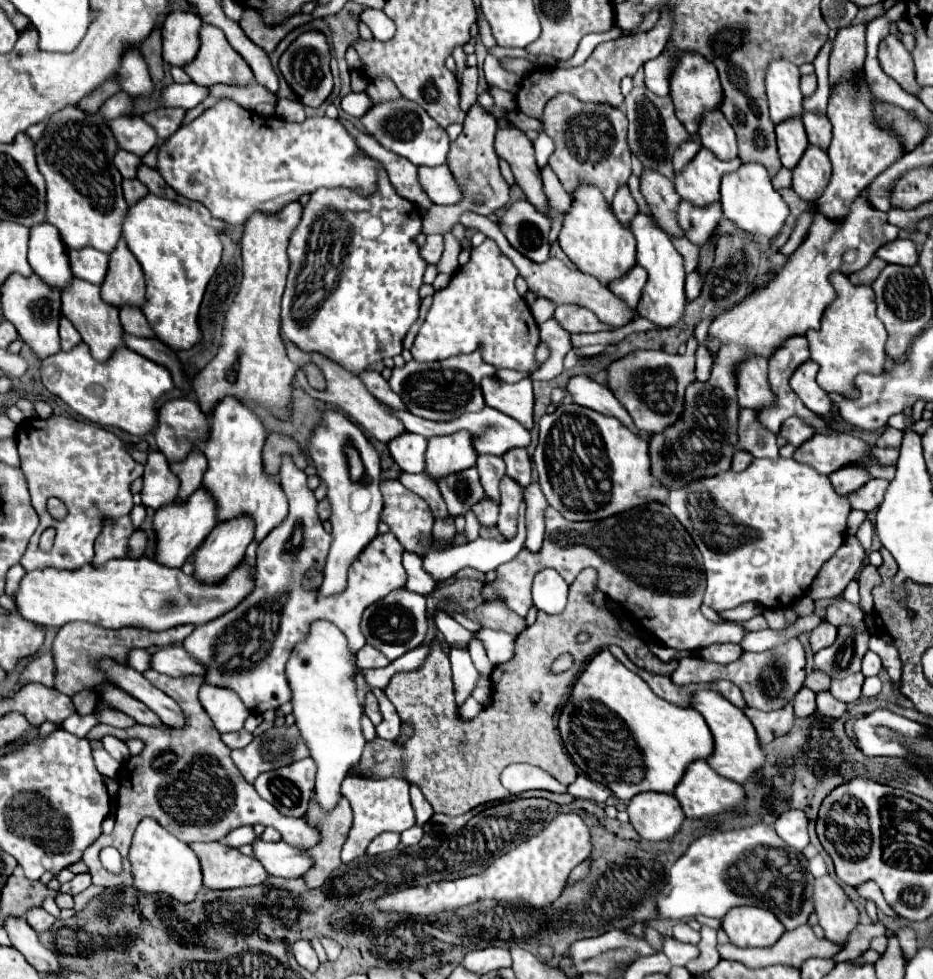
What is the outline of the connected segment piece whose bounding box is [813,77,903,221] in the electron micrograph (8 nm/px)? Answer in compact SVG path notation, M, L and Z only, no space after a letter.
M863 77L861 87L855 89L851 83L841 83L829 99L827 117L833 125L833 141L827 149L829 159L833 163L833 175L821 197L813 201L817 213L829 217L829 221L841 221L849 213L849 205L857 199L857 195L889 165L903 157L903 145L897 135L889 129L881 129L875 125L873 117L873 95L867 89Z

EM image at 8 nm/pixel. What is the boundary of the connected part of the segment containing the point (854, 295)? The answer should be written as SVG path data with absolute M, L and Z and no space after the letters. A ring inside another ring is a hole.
M833 273L829 281L837 297L823 311L819 331L807 331L809 351L811 359L821 367L817 373L817 383L827 393L853 393L853 377L857 377L857 373L881 373L885 367L887 331L875 315L877 303L871 285L853 285L843 273Z

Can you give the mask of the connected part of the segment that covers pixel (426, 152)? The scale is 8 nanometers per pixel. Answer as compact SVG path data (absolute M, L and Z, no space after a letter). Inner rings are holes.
M397 97L391 101L373 103L373 107L361 117L361 125L367 135L371 135L379 141L379 145L409 159L417 167L421 167L421 165L435 167L435 165L443 165L447 161L449 137L447 137L445 129L439 127L435 123L435 119L431 119L427 115L427 111L421 105L417 105L415 101Z

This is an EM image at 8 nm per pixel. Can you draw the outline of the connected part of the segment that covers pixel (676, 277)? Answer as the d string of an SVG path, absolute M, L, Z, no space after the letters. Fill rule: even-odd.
M637 213L633 221L629 223L635 239L637 239L637 265L641 265L647 271L647 283L643 287L641 297L651 297L651 301L663 301L659 291L667 291L667 327L673 327L683 311L685 311L685 269L683 269L683 257L673 247L669 235L661 231L653 219L645 213Z

